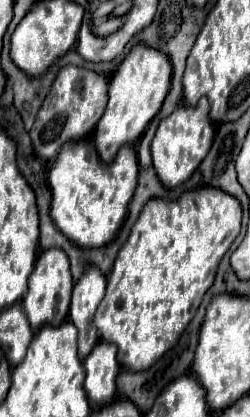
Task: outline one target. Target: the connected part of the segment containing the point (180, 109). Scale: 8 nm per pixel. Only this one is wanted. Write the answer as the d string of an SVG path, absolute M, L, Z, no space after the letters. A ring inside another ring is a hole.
M199 102L199 108L189 108L187 104L179 104L175 112L171 112L167 118L159 122L159 128L151 144L153 166L159 180L167 188L185 182L211 150L213 136L215 136L215 128L211 124L211 118L207 116L207 102Z

